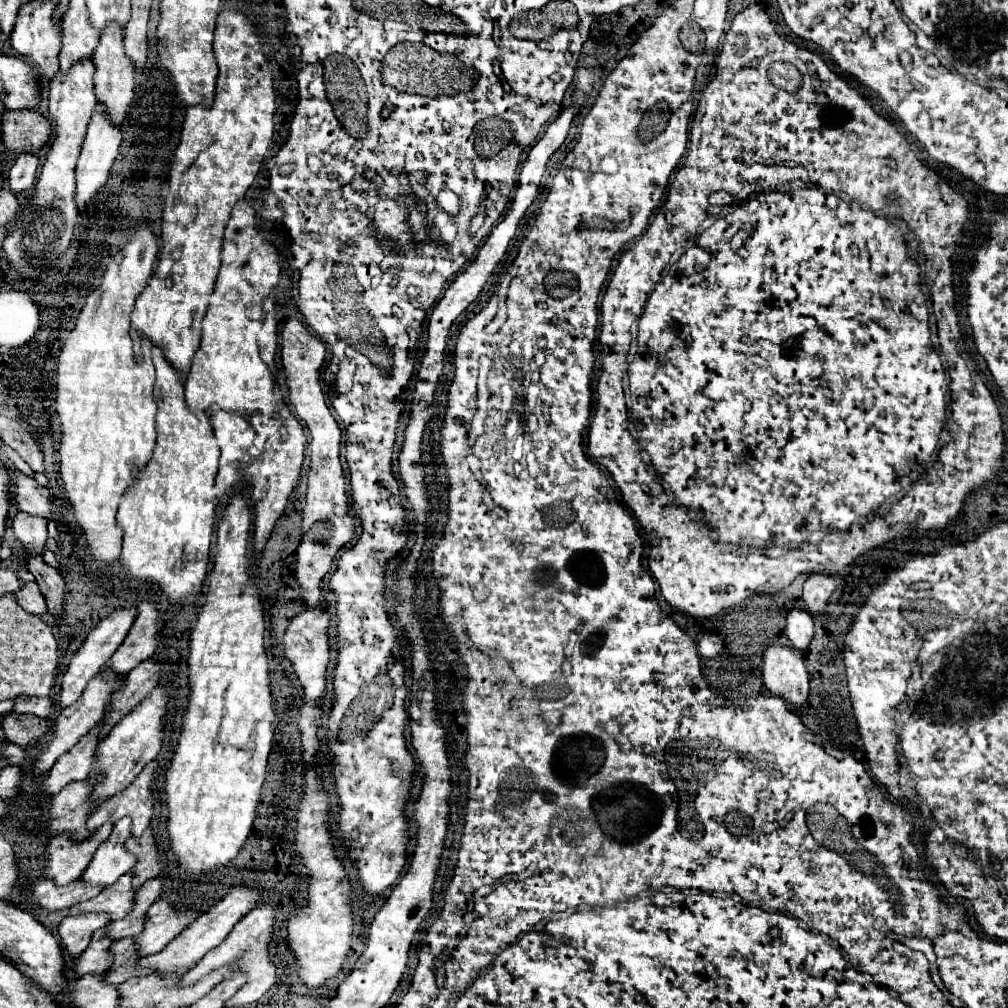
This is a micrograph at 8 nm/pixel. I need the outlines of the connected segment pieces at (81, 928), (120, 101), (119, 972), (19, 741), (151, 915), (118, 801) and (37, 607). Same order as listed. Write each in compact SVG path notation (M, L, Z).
M93 913L79 915L79 917L65 917L59 923L59 937L61 937L63 949L71 957L79 957L87 949L93 931L105 927L107 923L109 921L105 915L93 915Z
M107 25L107 29L101 35L101 41L93 53L93 65L95 65L95 95L97 95L97 103L105 105L105 113L109 117L109 121L115 127L121 127L127 107L133 101L133 89L135 89L135 69L133 63L127 59L125 51L123 51L123 31L119 29L119 25Z
M133 939L115 941L115 945L111 945L111 955L113 955L113 965L103 975L107 979L107 983L111 983L111 985L121 985L123 981L127 981L131 977L143 977L143 975L151 973L151 969L141 969L137 965Z
M9 711L1 719L1 729L11 743L27 749L35 745L35 741L47 731L47 719L41 719L35 715L19 715L15 711Z
M165 899L155 901L147 911L143 933L135 937L137 957L159 953L173 937L177 937L179 931L183 931L195 919L195 911L177 913Z
M157 761L149 763L127 789L123 789L119 795L111 797L109 801L101 803L87 819L87 829L91 833L95 833L105 823L113 823L123 817L131 817L131 835L135 835L135 837L143 835L143 831L147 829L151 815L153 815L151 783L153 783L155 767L157 767Z
M27 581L21 585L19 591L13 593L15 595L15 601L19 601L19 605L27 611L27 613L33 613L33 615L43 615L47 613L47 605L45 605L45 599L37 587L35 581Z

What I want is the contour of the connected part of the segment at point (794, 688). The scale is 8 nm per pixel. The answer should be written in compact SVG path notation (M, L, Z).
M771 645L763 653L763 683L787 703L801 707L809 697L809 673L803 659L789 645Z

